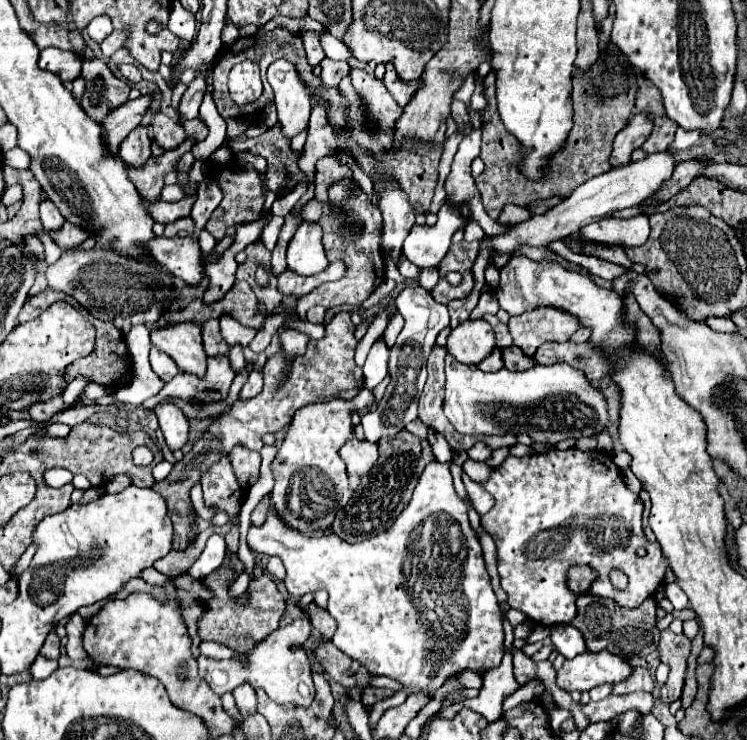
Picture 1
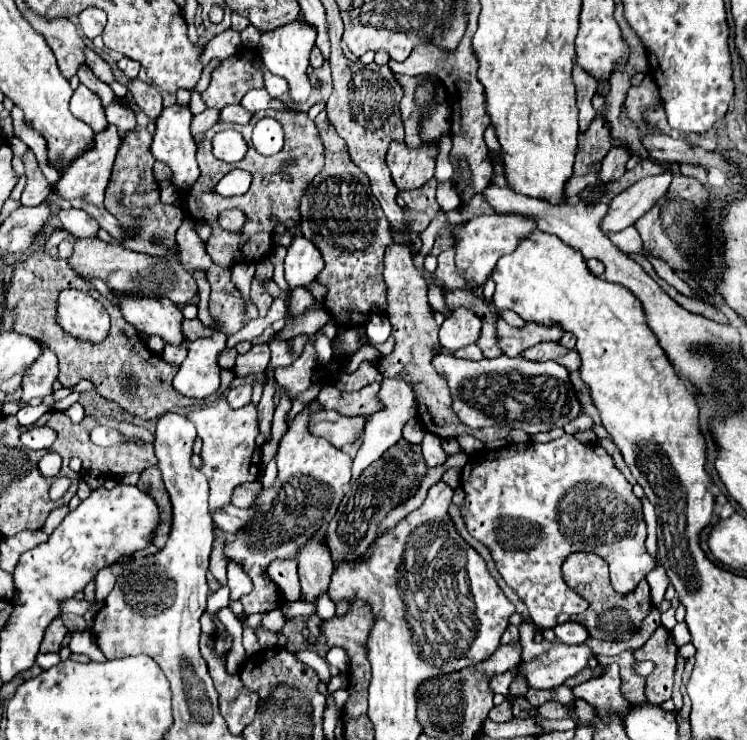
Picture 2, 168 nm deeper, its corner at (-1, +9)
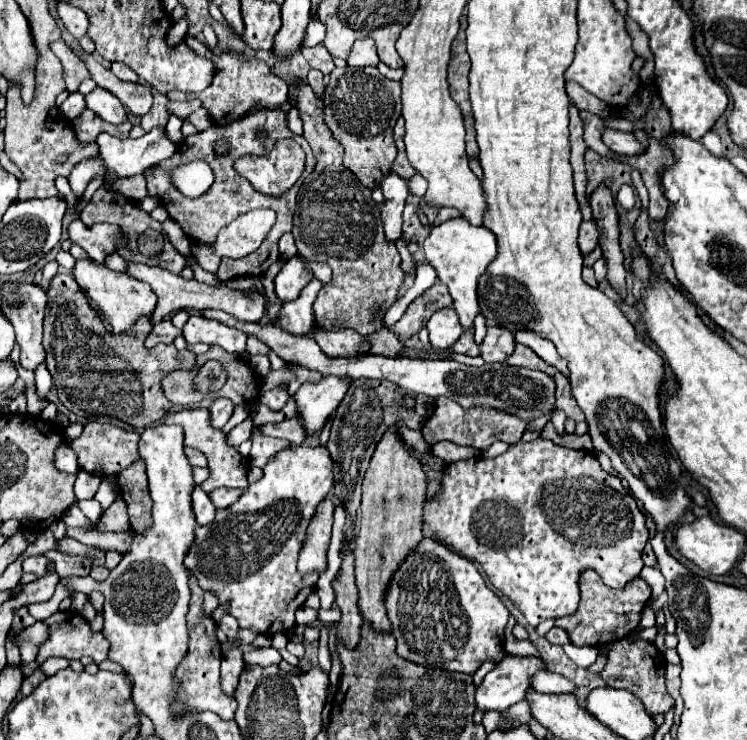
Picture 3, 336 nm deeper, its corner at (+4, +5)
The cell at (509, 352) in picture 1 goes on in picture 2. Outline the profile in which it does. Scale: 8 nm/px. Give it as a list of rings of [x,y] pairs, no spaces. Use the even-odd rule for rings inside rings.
[[[488,322],[482,324],[482,336],[480,336],[480,340],[476,344],[480,346],[480,350],[484,352],[486,358],[496,358],[496,356],[504,354],[504,352],[500,352],[498,338],[496,338],[496,326],[494,324],[488,324]]]

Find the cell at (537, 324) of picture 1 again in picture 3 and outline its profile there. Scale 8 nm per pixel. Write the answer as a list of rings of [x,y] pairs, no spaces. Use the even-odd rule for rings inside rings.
[[[489,326],[487,328],[487,336],[481,344],[481,358],[487,364],[495,364],[495,362],[505,362],[507,356],[511,356],[511,352],[515,350],[515,336],[499,326]]]

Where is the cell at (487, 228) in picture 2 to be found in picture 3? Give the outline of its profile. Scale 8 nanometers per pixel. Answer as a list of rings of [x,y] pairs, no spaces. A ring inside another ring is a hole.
[[[453,218],[431,228],[429,236],[423,242],[423,252],[427,262],[437,270],[437,278],[449,288],[453,298],[453,308],[461,320],[463,330],[473,328],[473,320],[479,314],[477,304],[477,280],[497,256],[495,236],[487,228],[475,228],[467,220]]]

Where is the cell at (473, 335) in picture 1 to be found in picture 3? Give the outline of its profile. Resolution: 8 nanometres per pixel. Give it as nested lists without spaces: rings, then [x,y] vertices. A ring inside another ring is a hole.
[[[453,308],[437,310],[429,318],[429,322],[425,326],[429,330],[429,342],[437,350],[447,350],[463,334],[463,328],[461,328],[459,318],[457,318],[457,314],[455,314]]]

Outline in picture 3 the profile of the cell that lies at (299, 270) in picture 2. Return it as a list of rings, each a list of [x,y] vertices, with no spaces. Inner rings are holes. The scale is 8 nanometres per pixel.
[[[295,256],[291,258],[275,278],[275,294],[283,302],[295,300],[305,284],[313,278],[313,272]]]

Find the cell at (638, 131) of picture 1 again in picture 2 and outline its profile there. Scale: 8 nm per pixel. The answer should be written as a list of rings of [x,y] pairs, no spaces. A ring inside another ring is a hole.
[[[612,146],[608,156],[602,160],[602,170],[600,170],[600,180],[602,182],[614,182],[626,172],[626,162],[630,158],[628,148],[616,148]]]

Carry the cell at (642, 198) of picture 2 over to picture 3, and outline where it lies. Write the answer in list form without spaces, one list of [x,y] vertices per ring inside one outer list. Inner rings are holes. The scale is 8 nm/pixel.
[[[595,220],[581,222],[581,228],[579,228],[579,248],[581,248],[581,252],[589,254],[597,246],[597,240],[599,240],[599,232],[595,228]]]

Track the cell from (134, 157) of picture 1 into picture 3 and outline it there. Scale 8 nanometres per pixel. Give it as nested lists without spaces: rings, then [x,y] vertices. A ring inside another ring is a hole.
[[[95,88],[93,92],[89,92],[85,96],[85,104],[103,120],[111,122],[111,124],[121,124],[127,120],[125,108],[119,102],[119,98],[111,92],[107,92],[105,88]]]

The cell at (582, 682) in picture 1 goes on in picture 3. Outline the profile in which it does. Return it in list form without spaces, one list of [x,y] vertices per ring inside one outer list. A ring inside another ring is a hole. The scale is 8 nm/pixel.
[[[507,656],[499,666],[495,666],[481,686],[475,690],[475,706],[481,712],[503,712],[509,706],[523,700],[529,690],[529,676],[545,666],[539,658]]]

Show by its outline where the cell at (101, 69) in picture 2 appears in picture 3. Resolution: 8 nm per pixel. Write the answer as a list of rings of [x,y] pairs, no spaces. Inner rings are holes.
[[[55,40],[51,42],[51,50],[55,52],[55,56],[59,56],[61,64],[63,64],[63,80],[69,92],[75,92],[79,88],[79,84],[89,78],[87,68],[83,66],[83,62],[73,54],[71,48],[67,48],[67,44],[63,40]]]

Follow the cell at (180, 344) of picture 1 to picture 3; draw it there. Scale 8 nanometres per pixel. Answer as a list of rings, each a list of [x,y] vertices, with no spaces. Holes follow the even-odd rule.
[[[77,260],[73,268],[73,278],[77,280],[79,288],[83,288],[85,296],[89,298],[89,304],[95,310],[101,310],[103,324],[109,332],[123,332],[135,324],[139,316],[151,316],[157,304],[157,296],[151,292],[149,284],[143,284],[127,274],[113,272],[103,264],[97,264],[93,260]]]

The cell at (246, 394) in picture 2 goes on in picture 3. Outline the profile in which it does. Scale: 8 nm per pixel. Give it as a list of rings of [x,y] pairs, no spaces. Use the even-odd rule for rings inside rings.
[[[217,398],[209,408],[213,428],[223,428],[231,418],[231,414],[233,414],[233,402],[227,398]]]

